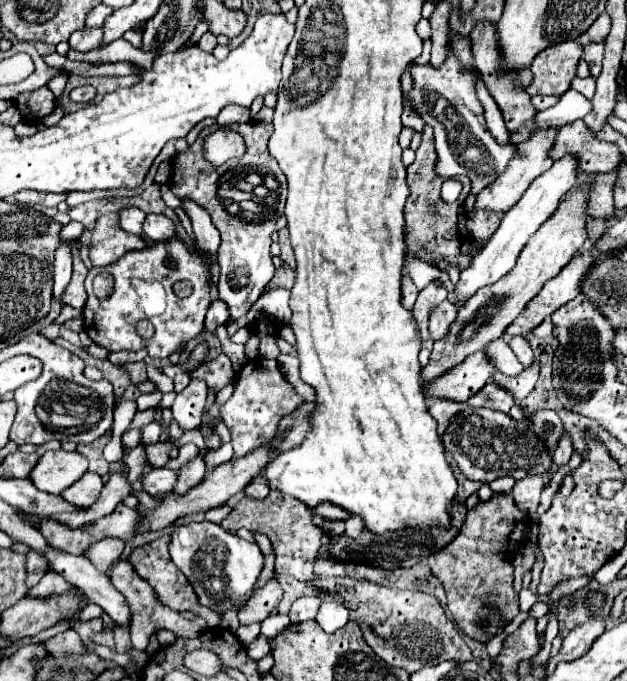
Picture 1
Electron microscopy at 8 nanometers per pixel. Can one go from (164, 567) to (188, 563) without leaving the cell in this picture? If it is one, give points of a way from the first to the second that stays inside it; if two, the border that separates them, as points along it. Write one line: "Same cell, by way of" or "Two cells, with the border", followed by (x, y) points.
Two cells, with the border (171, 537), (169, 539), (169, 557), (171, 557), (177, 569), (184, 573), (188, 582), (192, 585), (199, 603), (214, 612)

